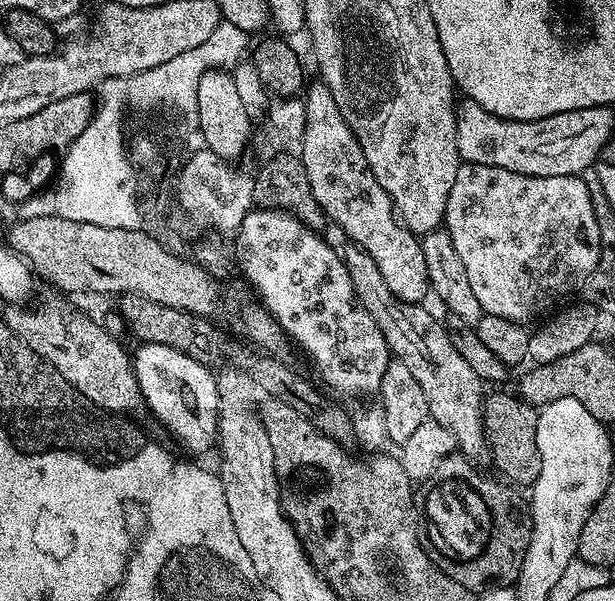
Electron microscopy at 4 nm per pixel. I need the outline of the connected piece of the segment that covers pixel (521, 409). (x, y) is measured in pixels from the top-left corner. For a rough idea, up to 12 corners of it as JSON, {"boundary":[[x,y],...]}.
{"boundary":[[491,391],[482,406],[489,459],[511,485],[540,474],[539,409]]}

